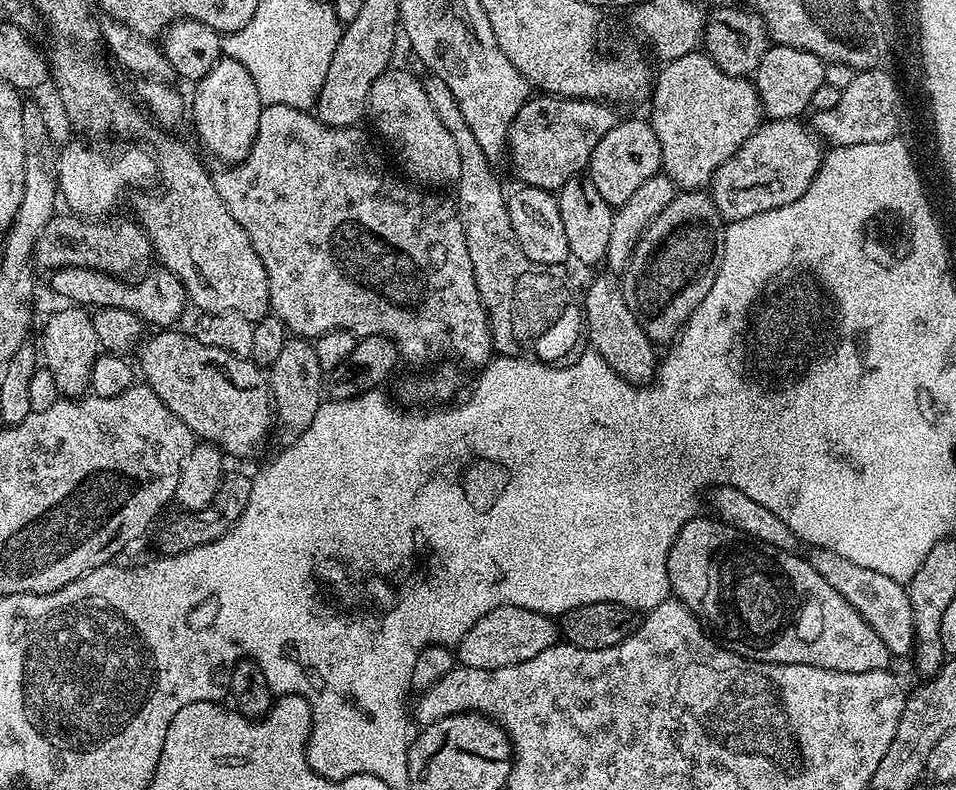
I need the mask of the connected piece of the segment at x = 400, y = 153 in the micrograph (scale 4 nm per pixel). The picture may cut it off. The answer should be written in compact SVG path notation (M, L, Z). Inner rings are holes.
M389 67L387 72L383 72L376 79L374 86L370 86L367 115L370 120L372 116L373 126L392 143L392 152L396 155L397 162L404 167L402 172L405 177L424 186L432 186L428 184L455 185L462 170L462 158L458 158L458 145L454 143L450 130L446 130L446 126L442 126L442 118L438 118L438 114L434 114L434 106L430 106L430 98L426 98L426 90L421 77L419 75L411 76L410 73L403 72L402 69L396 67Z

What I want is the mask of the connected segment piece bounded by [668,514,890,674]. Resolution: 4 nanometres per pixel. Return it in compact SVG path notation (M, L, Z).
M700 514L687 520L678 538L674 538L674 544L668 551L668 584L672 588L672 596L682 601L695 614L696 619L715 637L720 647L729 648L731 652L744 656L747 660L761 660L767 664L818 666L850 674L883 672L889 667L890 653L886 650L886 642L882 642L882 638L874 634L874 626L870 626L870 622L866 622L866 618L862 618L862 614L858 614L858 610L854 610L854 606L850 606L850 602L846 602L846 598L842 598L842 594L838 594L838 590L834 590L834 586L830 586L830 582L826 582L826 578L822 578L822 574L818 574L818 570L814 570L814 566L803 555L796 556L797 554L792 552L783 552L774 546L743 536L738 530L734 530L734 526L726 526L719 518L711 519L707 520L704 514Z

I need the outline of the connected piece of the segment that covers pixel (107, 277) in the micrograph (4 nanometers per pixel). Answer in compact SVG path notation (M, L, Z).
M57 268L51 273L52 288L61 296L61 301L76 306L89 306L93 309L120 307L132 311L145 325L157 324L157 329L167 329L175 325L175 320L184 312L189 298L183 283L172 272L157 270L148 272L141 280L127 284L127 279L114 276L111 272L99 272L93 268Z

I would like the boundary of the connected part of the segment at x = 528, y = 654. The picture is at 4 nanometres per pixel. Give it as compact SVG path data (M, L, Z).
M503 604L490 614L478 618L470 630L460 639L459 644L455 645L454 655L461 668L473 668L474 670L498 670L502 666L514 666L518 662L526 662L530 658L535 658L537 654L542 654L542 650L552 647L558 640L558 624L553 617L544 616L541 612L526 610L518 606Z

